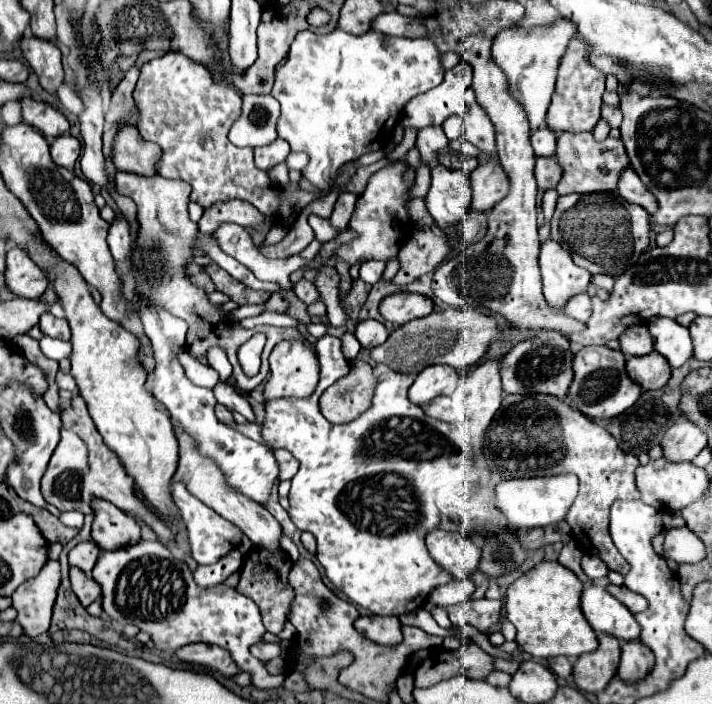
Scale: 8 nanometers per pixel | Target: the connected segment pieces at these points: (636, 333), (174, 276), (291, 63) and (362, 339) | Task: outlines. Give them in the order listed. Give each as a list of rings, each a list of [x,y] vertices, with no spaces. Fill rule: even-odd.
[[[633,324],[619,336],[621,352],[627,356],[643,356],[653,350],[653,338],[645,324]]]
[[[117,172],[115,176],[115,188],[121,196],[129,196],[137,204],[137,238],[133,240],[131,246],[131,276],[135,280],[135,290],[133,294],[141,298],[147,304],[159,304],[163,306],[169,314],[183,318],[189,324],[189,334],[191,340],[187,342],[189,352],[193,352],[197,358],[205,358],[207,350],[211,346],[221,346],[233,364],[233,380],[235,386],[251,392],[257,384],[261,384],[267,376],[267,358],[277,342],[283,340],[303,340],[305,336],[297,328],[277,328],[277,326],[257,326],[257,328],[241,328],[239,322],[233,318],[233,314],[227,314],[221,310],[219,304],[209,302],[207,292],[189,282],[185,268],[189,258],[193,258],[193,242],[199,232],[197,224],[189,220],[187,214],[187,204],[189,204],[189,192],[191,186],[183,180],[167,180],[163,176],[137,176],[137,174],[127,174],[127,172]],[[231,322],[231,324],[225,324]],[[255,332],[265,332],[267,334],[267,344],[261,356],[261,370],[257,376],[249,378],[239,366],[237,360],[237,350],[243,342],[247,342]]]
[[[311,30],[299,32],[291,44],[285,64],[281,64],[275,72],[275,86],[271,90],[281,104],[277,134],[289,142],[291,152],[305,152],[309,156],[303,176],[319,192],[327,192],[335,182],[339,166],[357,160],[363,154],[381,150],[391,142],[389,130],[397,124],[405,104],[413,96],[443,82],[443,74],[441,54],[429,38],[387,38],[371,30],[363,36],[353,36],[343,30],[333,30],[323,36]]]
[[[377,320],[359,322],[355,328],[355,338],[359,340],[361,348],[375,348],[387,340],[387,328]]]

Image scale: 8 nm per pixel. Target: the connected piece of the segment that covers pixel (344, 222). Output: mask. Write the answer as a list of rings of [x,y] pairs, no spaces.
[[[342,192],[334,205],[332,214],[329,218],[330,223],[339,232],[348,228],[348,222],[355,209],[358,197],[350,192]]]

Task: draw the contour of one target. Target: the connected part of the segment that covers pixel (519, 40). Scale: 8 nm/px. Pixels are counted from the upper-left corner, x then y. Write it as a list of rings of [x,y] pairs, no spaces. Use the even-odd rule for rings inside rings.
[[[559,18],[553,26],[547,26],[547,28],[531,28],[531,30],[505,28],[505,30],[499,30],[493,38],[491,56],[507,76],[509,92],[525,108],[531,132],[545,124],[545,114],[555,90],[559,58],[563,56],[563,50],[573,36],[575,36],[575,26],[571,26],[565,18]]]

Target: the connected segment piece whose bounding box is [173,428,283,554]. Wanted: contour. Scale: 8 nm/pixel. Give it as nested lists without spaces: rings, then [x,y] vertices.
[[[177,428],[177,440],[179,440],[179,468],[173,476],[173,482],[185,482],[187,488],[191,490],[191,494],[195,494],[201,502],[205,502],[207,506],[211,506],[215,512],[219,512],[223,518],[227,518],[229,522],[233,522],[235,526],[239,526],[243,530],[243,534],[259,548],[265,548],[267,552],[275,554],[275,550],[281,550],[281,534],[283,528],[281,524],[269,514],[267,508],[259,506],[257,502],[251,502],[249,498],[239,496],[235,490],[231,490],[225,482],[225,478],[219,474],[219,468],[215,468],[215,462],[207,462],[207,458],[199,458],[199,454],[195,454],[195,446],[191,446],[191,440],[187,438],[187,434],[183,434],[183,430]]]

